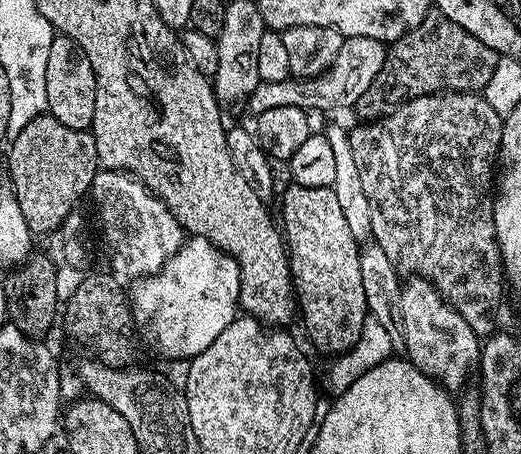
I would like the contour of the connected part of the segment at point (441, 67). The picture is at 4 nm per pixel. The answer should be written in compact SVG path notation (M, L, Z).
M427 17L418 27L412 28L406 35L400 36L397 42L392 42L388 47L385 66L392 71L394 82L395 100L400 97L423 96L424 91L435 91L445 86L456 88L480 87L483 84L495 82L497 67L500 64L500 56L491 48L486 51L488 45L480 41L472 33L468 33L458 23L439 18L439 23L433 23L433 18Z

